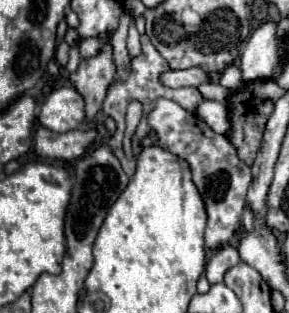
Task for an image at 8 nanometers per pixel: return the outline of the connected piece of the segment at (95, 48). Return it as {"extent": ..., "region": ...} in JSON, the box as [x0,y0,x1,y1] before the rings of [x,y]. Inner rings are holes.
{"extent":[79,38,103,58],"region":[[[85,38],[85,40],[81,40],[81,44],[79,44],[79,56],[81,56],[81,58],[91,58],[91,56],[95,56],[95,54],[99,52],[101,46],[103,46],[103,44],[101,44],[99,38]]]}

